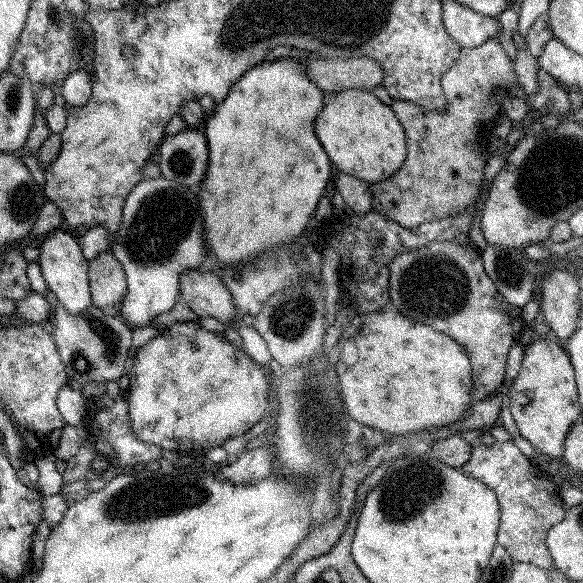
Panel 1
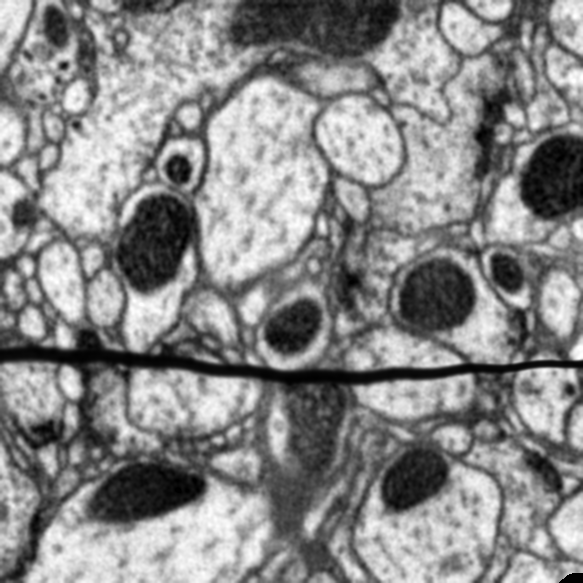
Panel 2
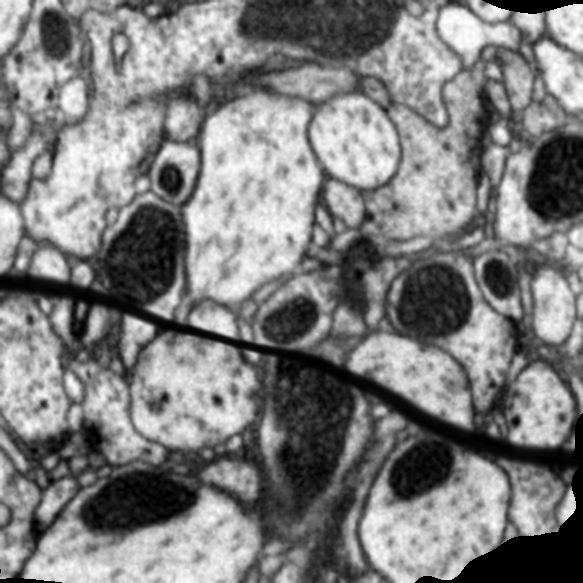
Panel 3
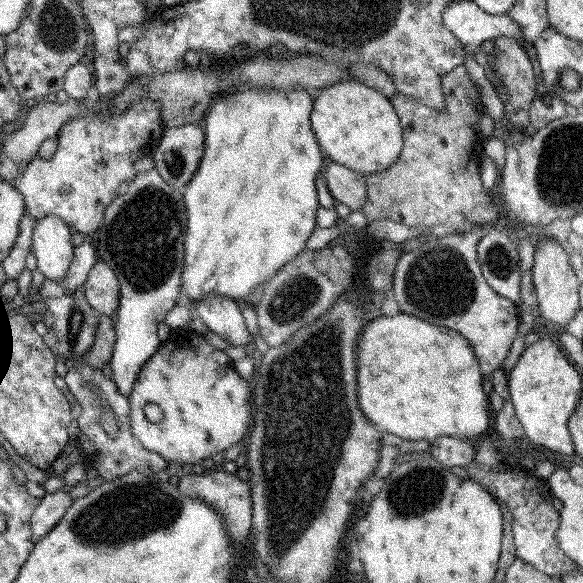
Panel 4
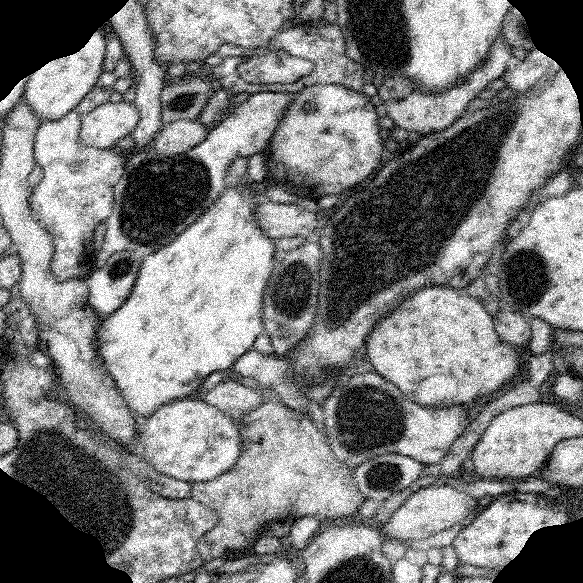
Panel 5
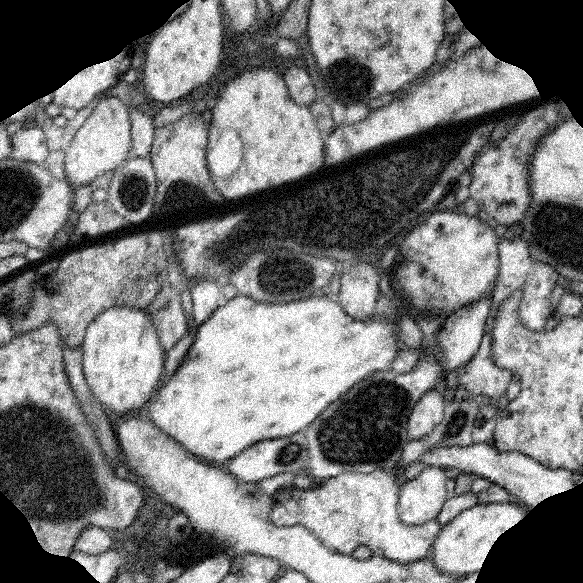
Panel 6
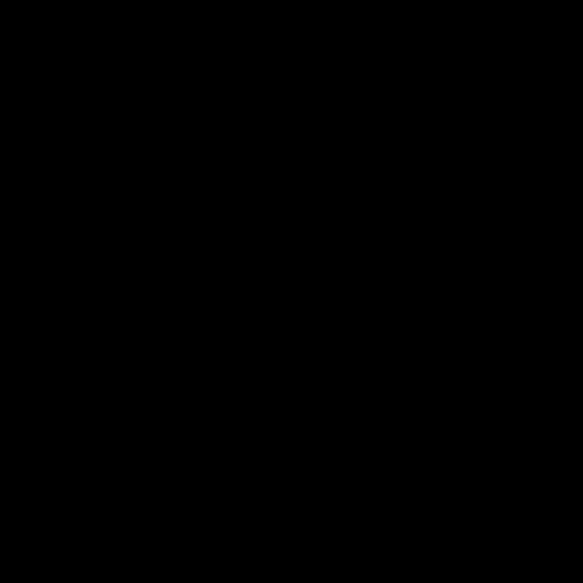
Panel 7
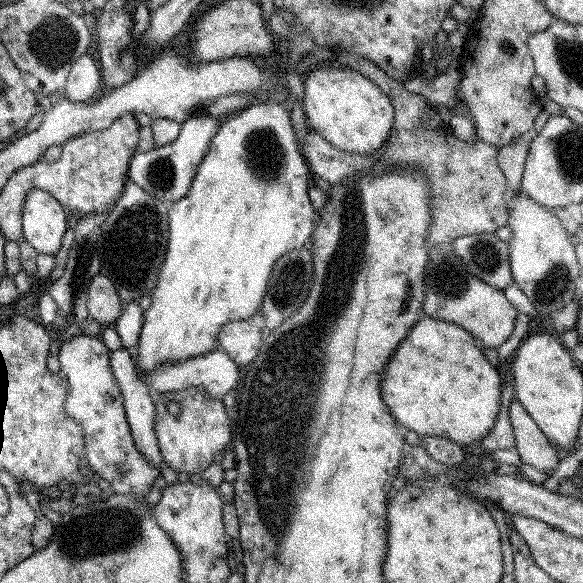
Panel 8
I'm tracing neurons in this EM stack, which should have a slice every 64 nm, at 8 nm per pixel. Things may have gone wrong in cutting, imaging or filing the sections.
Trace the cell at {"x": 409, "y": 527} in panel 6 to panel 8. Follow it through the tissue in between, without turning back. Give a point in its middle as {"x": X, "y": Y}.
{"x": 94, "y": 169}

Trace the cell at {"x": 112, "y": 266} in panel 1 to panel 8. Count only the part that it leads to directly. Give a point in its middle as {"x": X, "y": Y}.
{"x": 105, "y": 306}

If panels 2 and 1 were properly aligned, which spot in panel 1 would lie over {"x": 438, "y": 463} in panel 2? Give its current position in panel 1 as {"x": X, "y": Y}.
{"x": 438, "y": 475}

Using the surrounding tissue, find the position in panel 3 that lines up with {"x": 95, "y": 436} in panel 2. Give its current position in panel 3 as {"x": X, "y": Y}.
{"x": 98, "y": 442}

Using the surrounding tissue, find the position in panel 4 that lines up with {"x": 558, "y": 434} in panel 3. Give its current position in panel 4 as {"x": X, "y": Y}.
{"x": 565, "y": 408}

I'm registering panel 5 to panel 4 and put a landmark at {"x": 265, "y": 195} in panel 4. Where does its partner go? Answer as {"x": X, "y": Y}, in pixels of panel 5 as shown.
{"x": 197, "y": 326}

